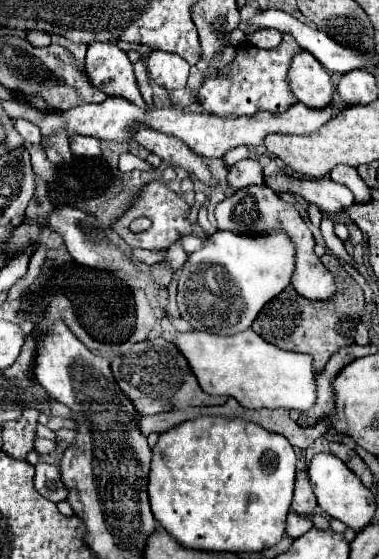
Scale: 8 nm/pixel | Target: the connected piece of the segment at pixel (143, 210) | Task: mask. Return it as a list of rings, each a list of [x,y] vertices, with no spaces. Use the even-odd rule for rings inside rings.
[[[154,180],[146,186],[140,188],[138,192],[138,198],[134,198],[134,202],[126,208],[126,212],[110,226],[114,232],[118,232],[126,242],[128,246],[132,248],[146,248],[146,250],[168,250],[180,236],[186,236],[186,234],[194,234],[198,238],[206,238],[206,232],[198,226],[198,224],[192,224],[188,220],[188,212],[190,212],[190,206],[182,200],[182,196],[178,196],[174,190],[170,190],[166,184]],[[138,216],[148,216],[148,218],[154,218],[154,224],[150,230],[142,232],[142,234],[132,234],[128,230],[128,224],[138,218]]]

